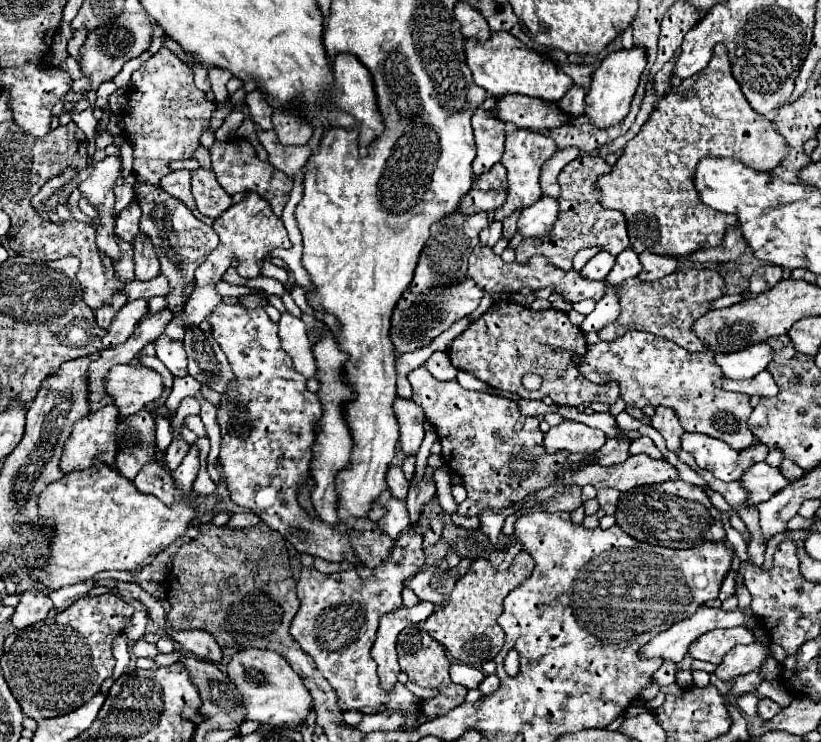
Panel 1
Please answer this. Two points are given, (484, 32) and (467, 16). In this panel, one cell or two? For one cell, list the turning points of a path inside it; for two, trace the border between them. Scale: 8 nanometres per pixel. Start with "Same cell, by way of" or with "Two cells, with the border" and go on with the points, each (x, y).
Same cell, by way of (476, 16)

